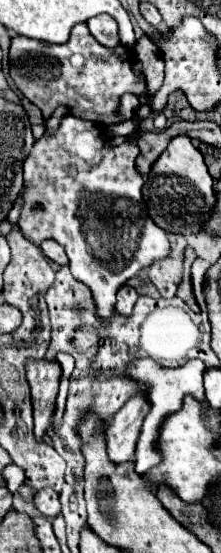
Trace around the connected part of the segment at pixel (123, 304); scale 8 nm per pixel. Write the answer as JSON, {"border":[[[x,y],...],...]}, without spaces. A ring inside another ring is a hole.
{"border":[[[120,287],[118,289],[118,303],[116,303],[116,311],[124,317],[130,317],[132,315],[132,307],[138,299],[138,293],[132,289],[132,287]]]}

